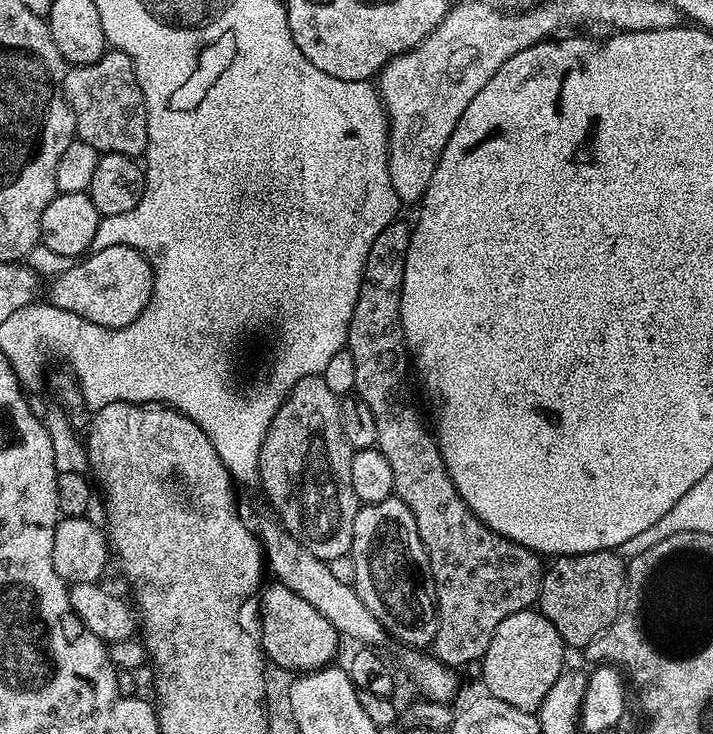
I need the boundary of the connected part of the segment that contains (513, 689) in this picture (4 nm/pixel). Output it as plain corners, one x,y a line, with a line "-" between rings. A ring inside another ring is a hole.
539,610
510,614
510,618
505,618
499,624
498,630
494,630
494,638
490,638
490,646
484,655
483,691
494,698
502,698
502,702
507,702
509,706
518,706
518,710
535,713
546,698
546,694
550,694
550,686
554,686
554,682
558,682
560,673
565,671
564,652
566,653
564,639

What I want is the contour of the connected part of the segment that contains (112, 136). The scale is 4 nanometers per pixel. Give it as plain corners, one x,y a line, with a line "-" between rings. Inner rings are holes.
105,51
92,64
69,67
64,74
64,97
74,114
76,135
101,154
117,152
140,158
148,147
148,111
138,86
134,62
125,52

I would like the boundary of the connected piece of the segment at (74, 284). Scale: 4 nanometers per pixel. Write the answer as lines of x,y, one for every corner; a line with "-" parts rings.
128,246
95,249
80,261
71,263
48,288
47,301
58,309
110,329
125,328
138,318
152,297
153,270
142,253

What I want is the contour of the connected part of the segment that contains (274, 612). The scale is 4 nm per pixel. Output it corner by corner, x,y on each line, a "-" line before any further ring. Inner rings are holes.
272,582
262,592
264,605
260,608
260,647
267,659
291,674
314,672
317,668
326,668
333,663
336,651
340,648
342,637
306,598
298,598
294,590
-
268,588
268,589
267,589

